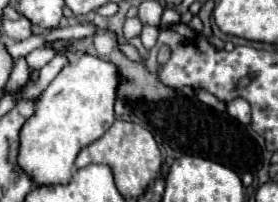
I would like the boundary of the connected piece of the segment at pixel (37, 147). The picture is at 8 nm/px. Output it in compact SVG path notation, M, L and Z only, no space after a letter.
M83 54L79 60L67 64L37 98L35 114L21 130L21 148L17 158L19 166L31 174L37 184L69 182L81 148L101 138L103 132L115 122L113 106L119 84L123 84L123 76L115 70L115 64L97 56Z

